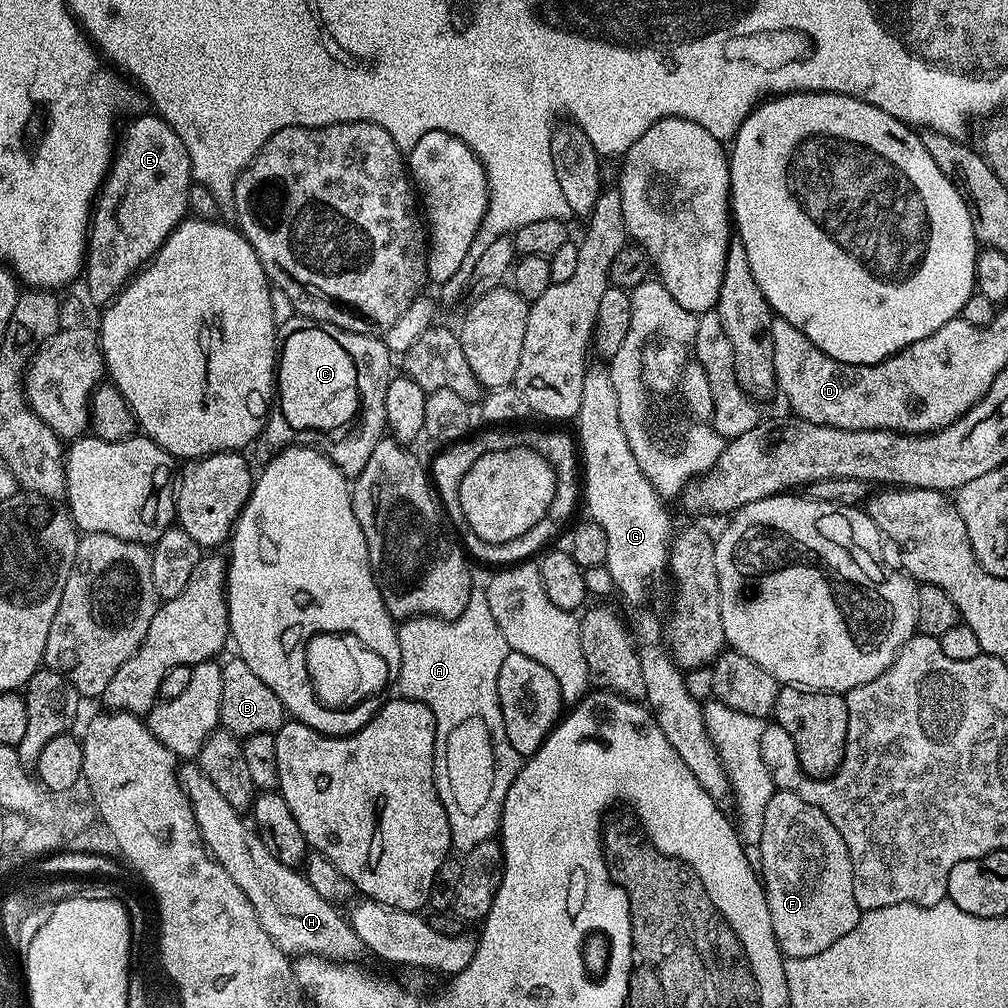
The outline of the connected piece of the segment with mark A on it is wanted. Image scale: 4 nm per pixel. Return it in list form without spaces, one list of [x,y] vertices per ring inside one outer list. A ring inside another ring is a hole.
[[[480,590],[473,591],[466,610],[462,610],[458,618],[439,620],[437,616],[414,616],[403,621],[396,633],[400,647],[399,695],[405,700],[421,700],[434,714],[436,789],[452,827],[453,849],[463,854],[478,846],[478,842],[497,835],[506,794],[520,773],[522,757],[510,746],[510,738],[506,738],[498,698],[498,670],[502,670],[502,662],[510,649],[506,638],[502,638],[502,630],[498,630],[498,622],[494,622],[494,614],[490,614],[490,602]]]

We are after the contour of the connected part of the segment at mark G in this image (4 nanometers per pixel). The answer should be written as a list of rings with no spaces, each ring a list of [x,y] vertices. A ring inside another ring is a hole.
[[[589,367],[584,373],[582,386],[582,406],[575,418],[580,424],[578,435],[578,452],[582,457],[582,500],[588,503],[587,515],[602,530],[606,530],[606,565],[615,584],[615,591],[625,596],[632,604],[640,604],[648,596],[648,587],[652,580],[660,576],[660,571],[668,568],[668,554],[674,539],[674,527],[668,517],[665,501],[654,490],[654,486],[642,474],[642,466],[634,459],[634,450],[626,442],[622,422],[618,418],[618,394],[614,390],[611,371],[607,367]]]

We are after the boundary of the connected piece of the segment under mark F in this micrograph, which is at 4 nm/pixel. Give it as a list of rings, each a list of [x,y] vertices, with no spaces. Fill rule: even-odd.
[[[773,791],[766,806],[758,851],[758,872],[764,885],[770,922],[774,926],[774,938],[787,959],[822,954],[826,946],[834,946],[838,938],[846,938],[846,934],[858,926],[862,913],[858,902],[854,902],[854,870],[850,854],[846,850],[846,842],[842,842],[842,834],[838,834],[822,809],[806,802],[796,792]]]

